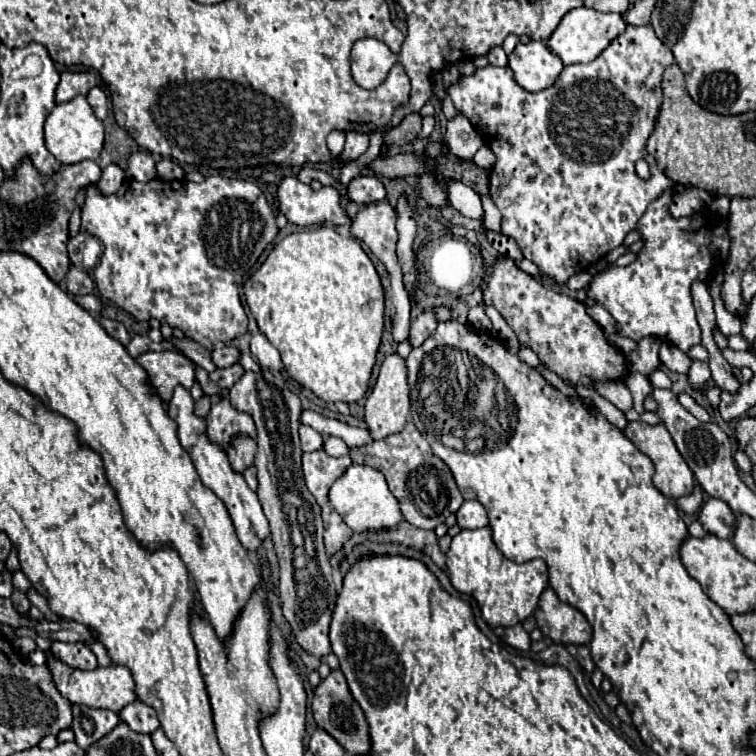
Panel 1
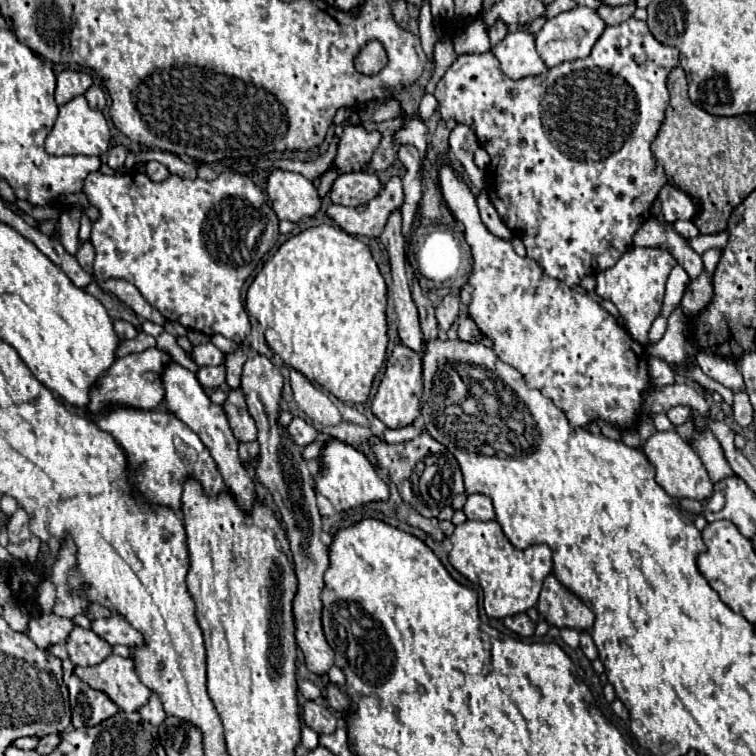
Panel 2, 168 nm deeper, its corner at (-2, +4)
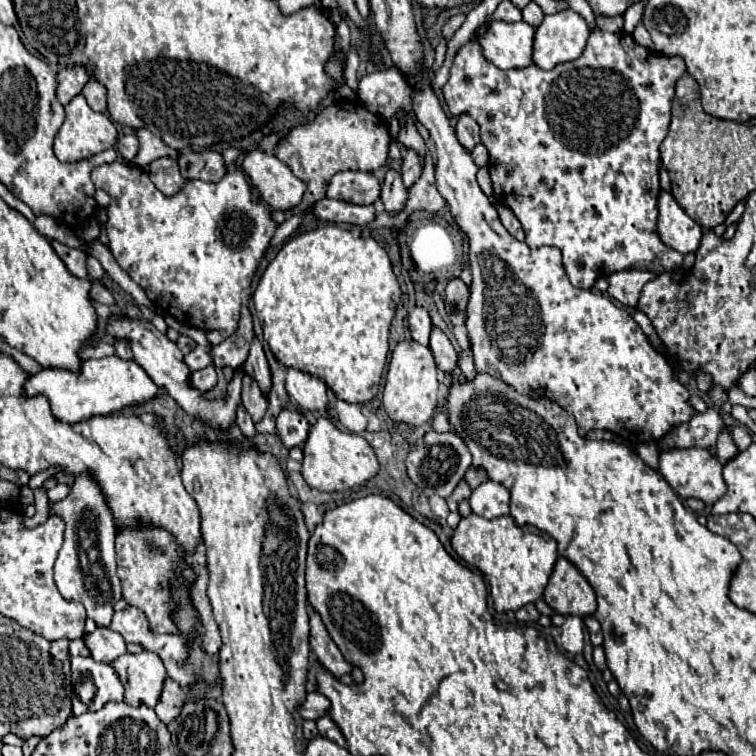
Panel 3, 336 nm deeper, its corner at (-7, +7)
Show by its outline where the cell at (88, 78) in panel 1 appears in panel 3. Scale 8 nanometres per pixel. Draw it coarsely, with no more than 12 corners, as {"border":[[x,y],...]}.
{"border":[[83,67],[57,73],[57,99],[67,105],[89,75]]}

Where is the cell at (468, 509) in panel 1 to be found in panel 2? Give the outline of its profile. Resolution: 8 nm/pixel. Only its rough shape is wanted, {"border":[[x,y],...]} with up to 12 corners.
{"border":[[470,494],[464,504],[468,520],[494,520],[488,496]]}

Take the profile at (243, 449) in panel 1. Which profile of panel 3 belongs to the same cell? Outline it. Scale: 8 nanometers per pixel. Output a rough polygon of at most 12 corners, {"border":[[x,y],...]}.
{"border":[[243,377],[243,401],[247,413],[257,421],[267,409],[267,397],[257,381]]}

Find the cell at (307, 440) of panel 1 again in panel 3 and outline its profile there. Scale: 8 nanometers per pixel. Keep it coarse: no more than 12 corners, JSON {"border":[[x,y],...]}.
{"border":[[299,411],[277,415],[277,435],[287,449],[307,441],[309,423]]}

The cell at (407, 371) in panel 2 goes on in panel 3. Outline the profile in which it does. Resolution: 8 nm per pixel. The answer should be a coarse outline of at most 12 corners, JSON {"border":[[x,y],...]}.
{"border":[[431,349],[391,353],[383,405],[397,423],[433,417],[439,391]]}

